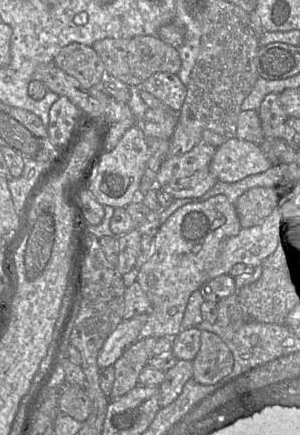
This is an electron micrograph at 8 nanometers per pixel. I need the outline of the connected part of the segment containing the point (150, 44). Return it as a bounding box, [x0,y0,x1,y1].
[92,35,182,87]

